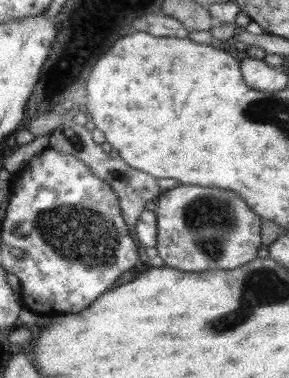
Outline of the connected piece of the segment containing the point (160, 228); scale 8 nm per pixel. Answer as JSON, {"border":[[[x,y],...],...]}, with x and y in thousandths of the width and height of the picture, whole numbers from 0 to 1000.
{"border":[[[616,487],[564,503],[536,545],[536,656],[571,706],[630,720],[806,714],[869,696],[893,672],[903,577],[824,511]]]}

